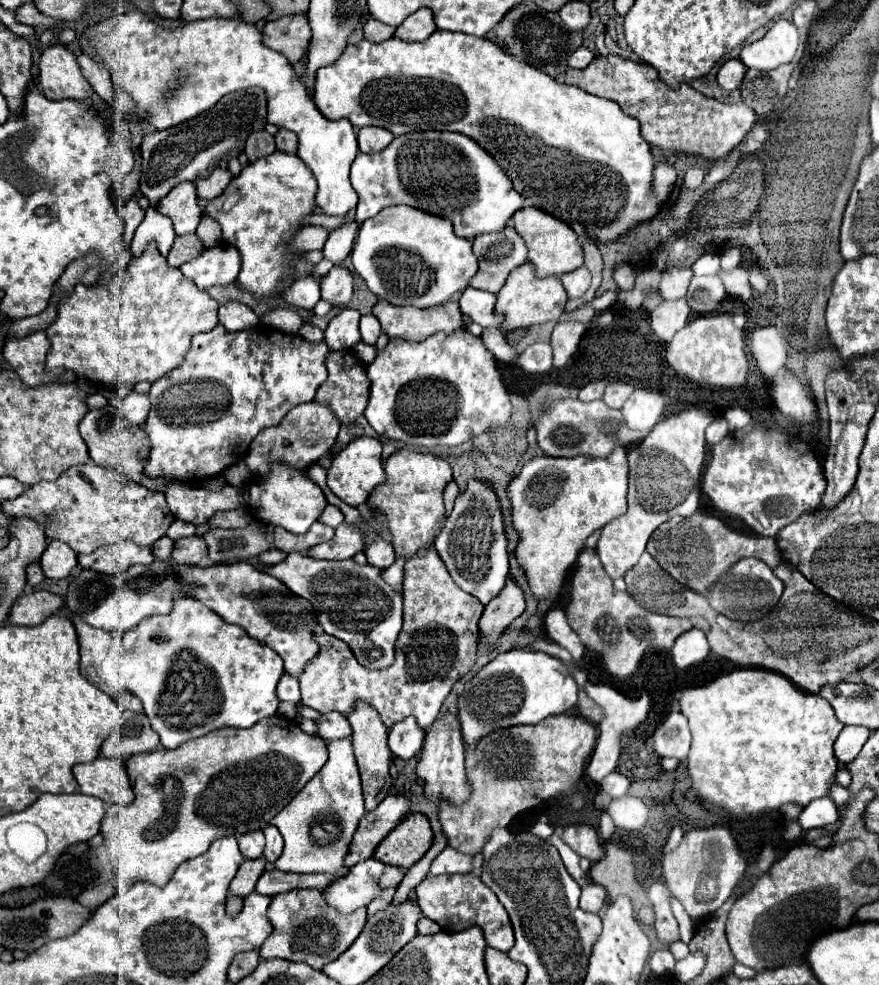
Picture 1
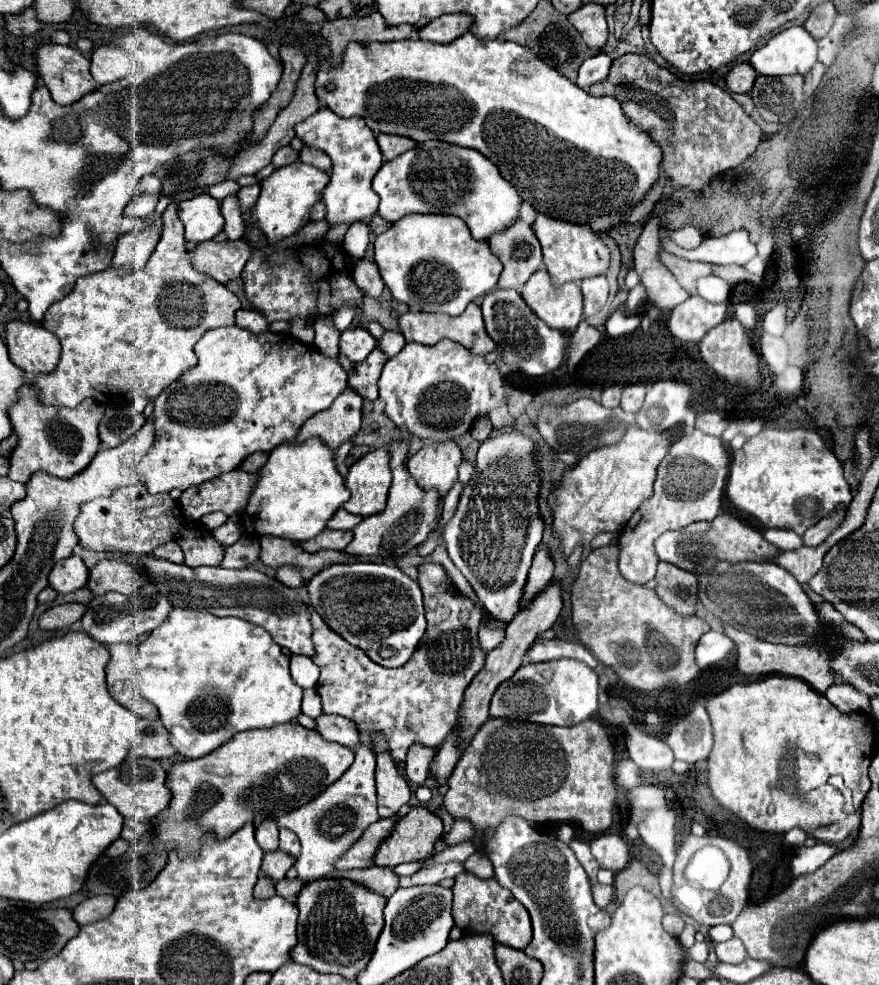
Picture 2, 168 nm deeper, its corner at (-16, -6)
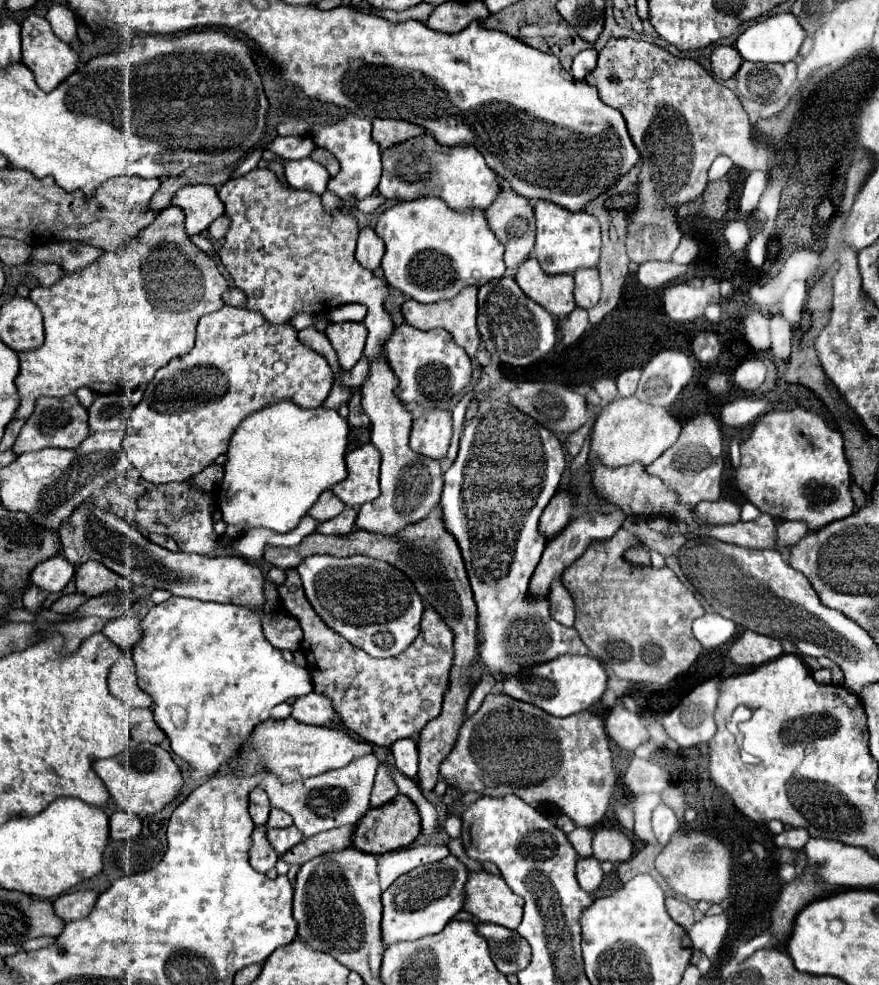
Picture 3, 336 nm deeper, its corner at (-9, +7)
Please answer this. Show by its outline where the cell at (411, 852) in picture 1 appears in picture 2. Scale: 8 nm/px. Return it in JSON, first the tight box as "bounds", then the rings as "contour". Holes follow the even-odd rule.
{"bounds":[374,807,442,867],"contour":[[[412,807],[408,815],[400,817],[392,835],[380,845],[374,863],[378,867],[394,867],[400,863],[424,861],[432,857],[442,833],[440,817],[424,807]]]}

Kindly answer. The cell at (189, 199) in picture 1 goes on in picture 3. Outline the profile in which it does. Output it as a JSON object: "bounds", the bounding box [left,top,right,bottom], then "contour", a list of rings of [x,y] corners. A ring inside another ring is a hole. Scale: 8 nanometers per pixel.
{"bounds":[171,186,225,236],"contour":[[[185,186],[171,202],[185,212],[185,230],[189,236],[205,232],[213,220],[225,214],[225,206],[217,196],[215,186]]]}

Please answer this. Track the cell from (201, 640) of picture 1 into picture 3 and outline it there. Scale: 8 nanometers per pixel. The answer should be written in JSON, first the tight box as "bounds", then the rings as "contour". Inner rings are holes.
{"bounds":[133,596,313,780],"contour":[[[171,596],[167,602],[149,610],[141,630],[145,638],[141,638],[141,644],[133,650],[139,686],[153,698],[155,720],[159,728],[167,732],[171,750],[191,766],[193,778],[207,780],[219,774],[253,728],[269,718],[273,706],[291,696],[299,698],[313,692],[309,670],[285,662],[283,654],[265,640],[261,616],[251,608]]]}

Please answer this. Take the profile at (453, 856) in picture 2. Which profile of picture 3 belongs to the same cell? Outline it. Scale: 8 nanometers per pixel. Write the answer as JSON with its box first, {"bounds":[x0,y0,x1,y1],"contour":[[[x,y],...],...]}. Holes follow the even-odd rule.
{"bounds":[441,816,461,838],"contour":[[[447,816],[441,826],[443,826],[443,830],[445,830],[451,838],[459,838],[459,836],[461,836],[461,818],[459,818],[459,816]]]}

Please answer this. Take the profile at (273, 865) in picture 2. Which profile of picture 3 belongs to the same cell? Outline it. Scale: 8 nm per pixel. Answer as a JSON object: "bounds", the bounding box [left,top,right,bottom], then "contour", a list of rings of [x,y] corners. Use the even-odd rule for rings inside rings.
{"bounds":[267,826,303,856],"contour":[[[287,826],[287,828],[269,828],[267,838],[273,844],[273,848],[277,850],[277,854],[283,856],[289,848],[293,848],[295,844],[299,844],[303,840],[303,834],[299,832],[297,826]]]}

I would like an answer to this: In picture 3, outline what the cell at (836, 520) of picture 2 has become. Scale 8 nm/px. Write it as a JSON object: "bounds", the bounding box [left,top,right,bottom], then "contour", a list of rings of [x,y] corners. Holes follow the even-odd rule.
{"bounds":[775,520,809,548],"contour":[[[781,520],[777,524],[777,540],[775,540],[775,544],[779,548],[791,548],[793,544],[797,544],[797,540],[801,540],[801,536],[807,530],[809,528],[803,522],[787,522],[787,520]]]}

